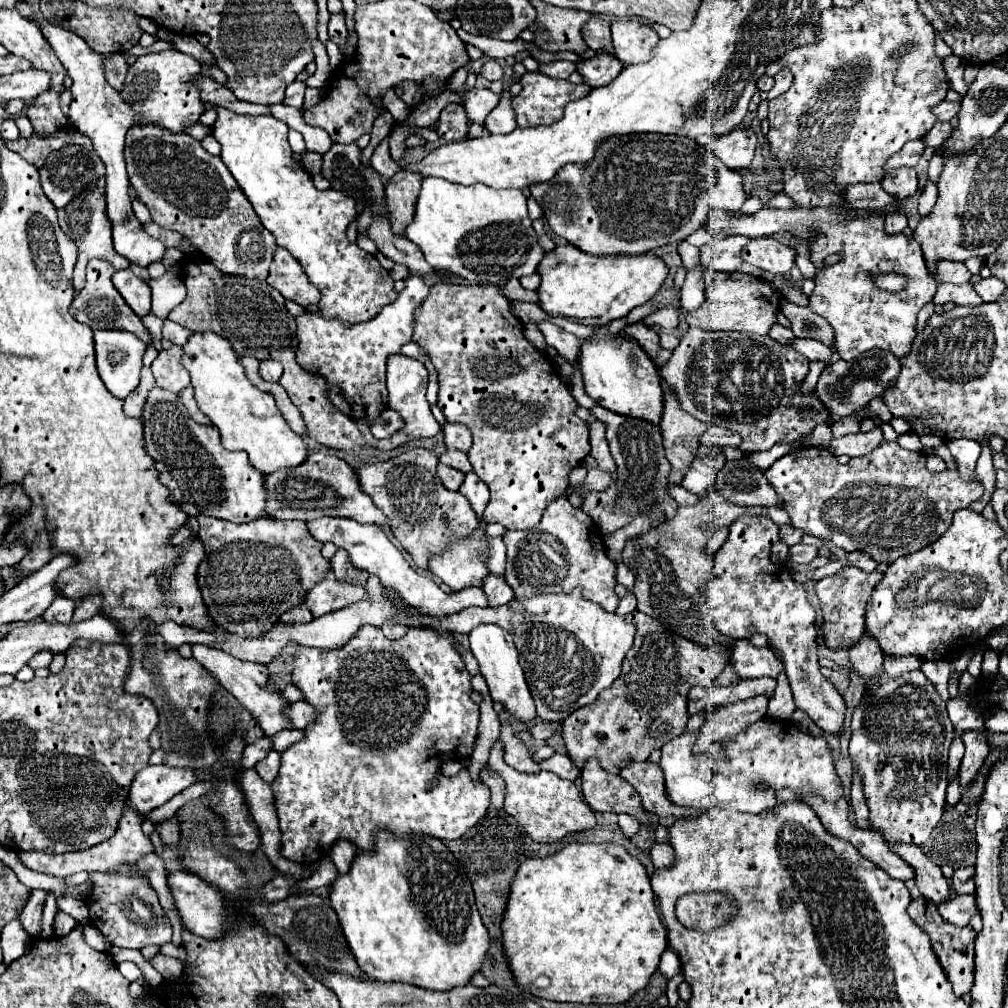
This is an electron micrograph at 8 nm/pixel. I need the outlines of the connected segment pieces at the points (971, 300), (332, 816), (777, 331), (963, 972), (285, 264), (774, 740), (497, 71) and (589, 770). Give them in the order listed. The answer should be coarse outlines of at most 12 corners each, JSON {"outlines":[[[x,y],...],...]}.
{"outlines":[[[941,283],[933,295],[935,305],[955,303],[975,307],[981,297],[971,283]],[[449,637],[299,647],[317,709],[271,783],[299,865],[459,839],[489,787]],[[779,323],[773,325],[769,337],[789,345],[793,331]],[[913,899],[911,919],[931,937],[955,995],[973,987],[975,931],[941,919],[933,901]],[[277,247],[267,283],[303,307],[321,299],[299,261]],[[759,719],[695,753],[663,745],[667,795],[693,809],[773,811],[793,789],[831,835],[913,879],[879,833],[847,819],[823,737]],[[487,59],[481,67],[481,75],[487,81],[501,81],[503,65]],[[595,757],[583,765],[593,811],[627,813],[651,827],[639,793]]]}

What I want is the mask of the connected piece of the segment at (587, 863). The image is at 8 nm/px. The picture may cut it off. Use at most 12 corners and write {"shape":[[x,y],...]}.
{"shape":[[621,845],[525,859],[503,915],[515,985],[625,1003],[667,949]]}

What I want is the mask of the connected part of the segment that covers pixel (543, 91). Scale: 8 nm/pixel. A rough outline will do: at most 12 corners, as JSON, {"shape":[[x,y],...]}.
{"shape":[[521,77],[511,99],[519,127],[555,123],[567,103],[587,97],[585,83]]}

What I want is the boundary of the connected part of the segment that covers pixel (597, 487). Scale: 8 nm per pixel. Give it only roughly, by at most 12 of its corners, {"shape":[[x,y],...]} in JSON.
{"shape":[[589,469],[583,485],[585,493],[605,491],[611,475],[601,469]]}

